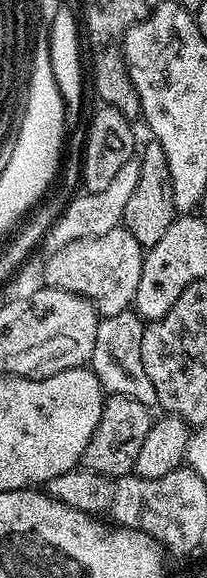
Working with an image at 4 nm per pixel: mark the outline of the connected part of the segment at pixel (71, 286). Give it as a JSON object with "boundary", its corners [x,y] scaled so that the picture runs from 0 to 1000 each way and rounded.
{"boundary":[[[570,393],[449,412],[372,412],[324,426],[251,436],[208,465],[208,479],[251,500],[367,507],[444,522],[483,547],[565,545],[638,533],[662,510],[662,490],[681,490],[681,462],[700,433],[623,407],[604,394]]]}

